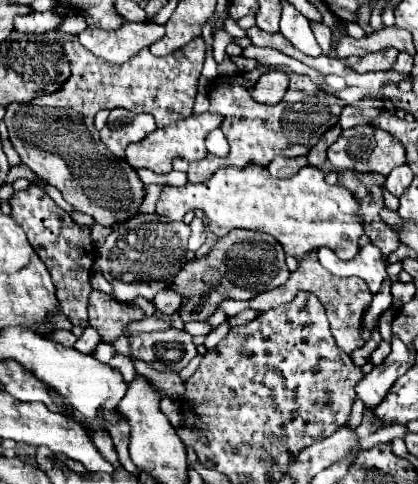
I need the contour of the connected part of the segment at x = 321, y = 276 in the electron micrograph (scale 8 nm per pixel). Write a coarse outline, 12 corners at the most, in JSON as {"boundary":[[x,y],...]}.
{"boundary":[[317,254],[299,260],[285,290],[307,290],[327,308],[343,352],[363,346],[359,334],[371,292],[365,280],[337,278]]}

